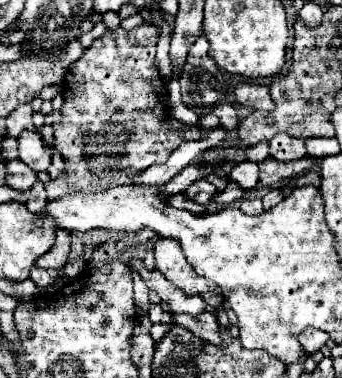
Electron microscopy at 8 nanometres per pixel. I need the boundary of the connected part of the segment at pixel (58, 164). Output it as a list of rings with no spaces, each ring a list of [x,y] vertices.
[[[55,152],[52,157],[51,166],[47,170],[49,176],[51,176],[51,180],[57,180],[57,178],[60,178],[63,175],[64,168],[65,161],[61,158],[61,154]]]

